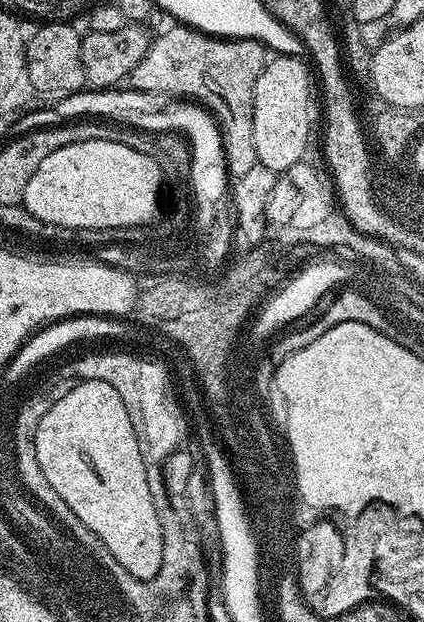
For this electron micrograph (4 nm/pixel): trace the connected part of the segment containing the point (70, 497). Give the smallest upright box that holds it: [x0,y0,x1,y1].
[35,381,162,581]

